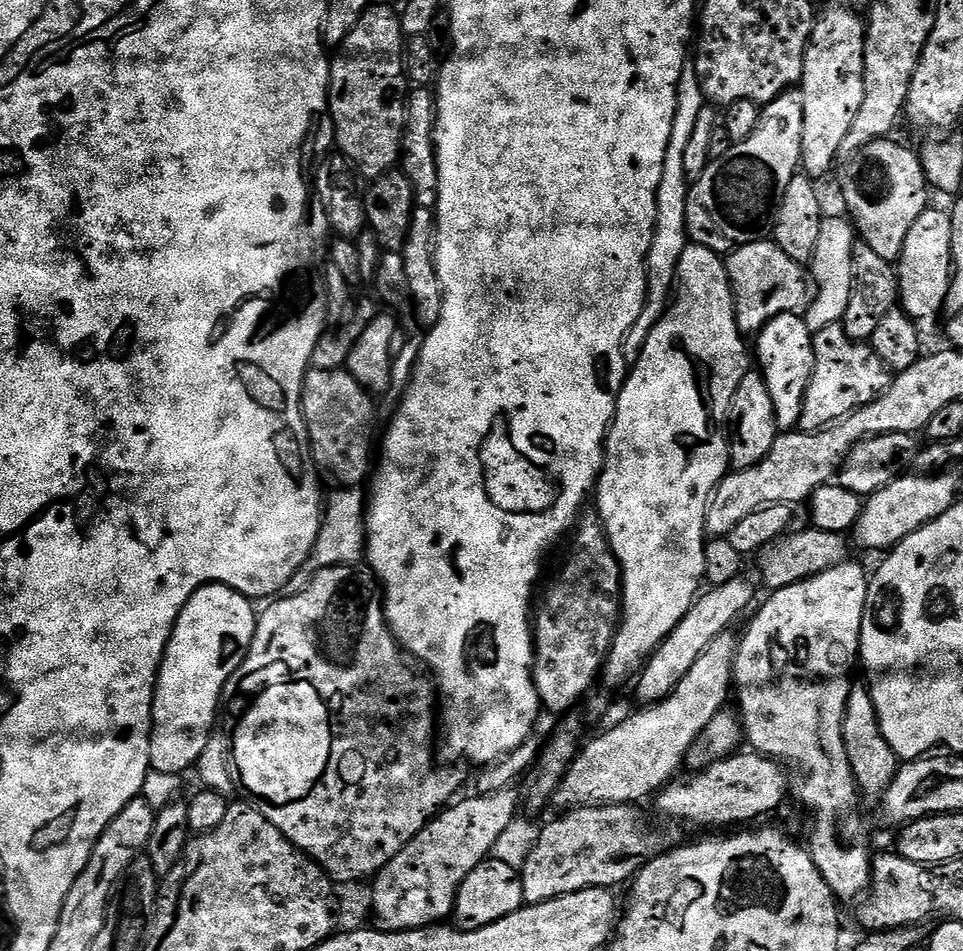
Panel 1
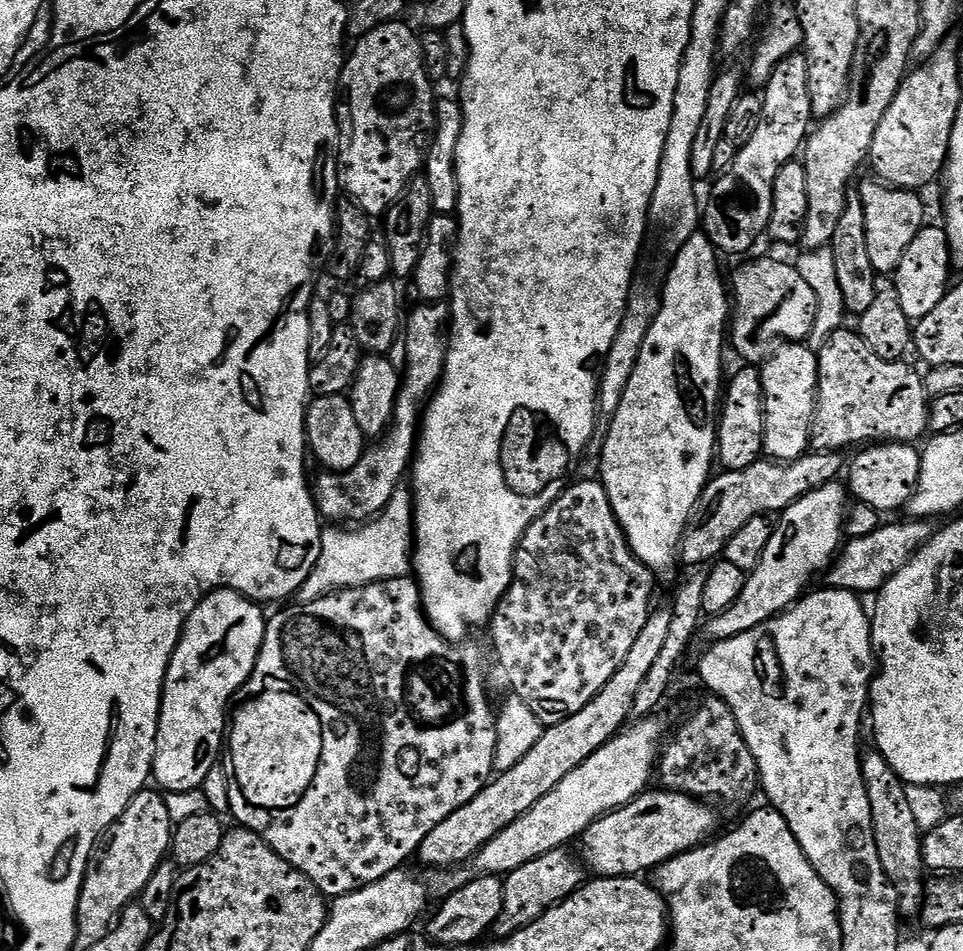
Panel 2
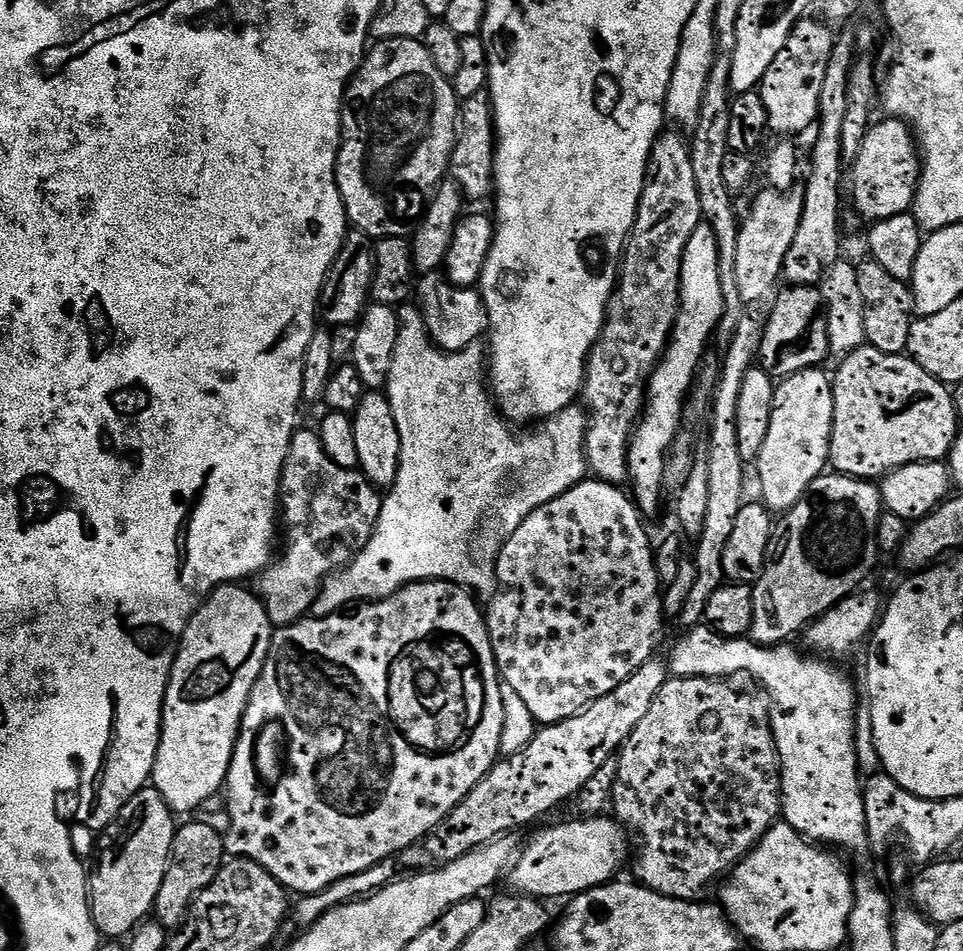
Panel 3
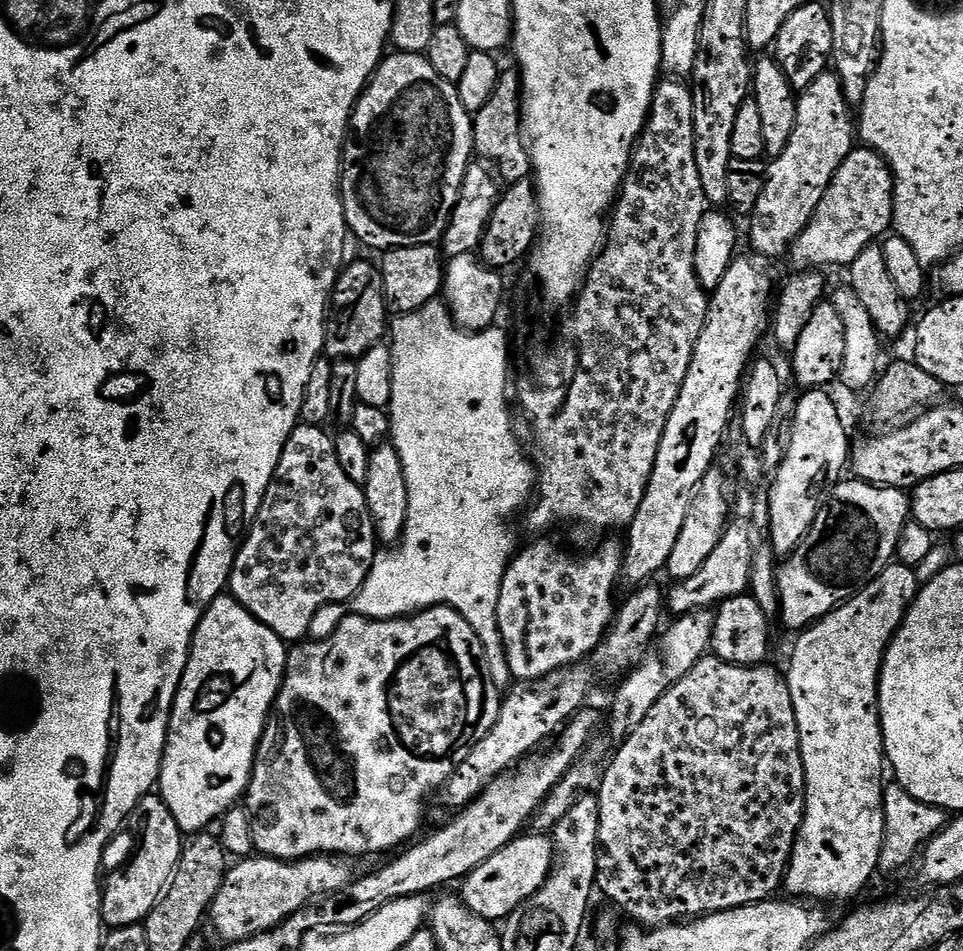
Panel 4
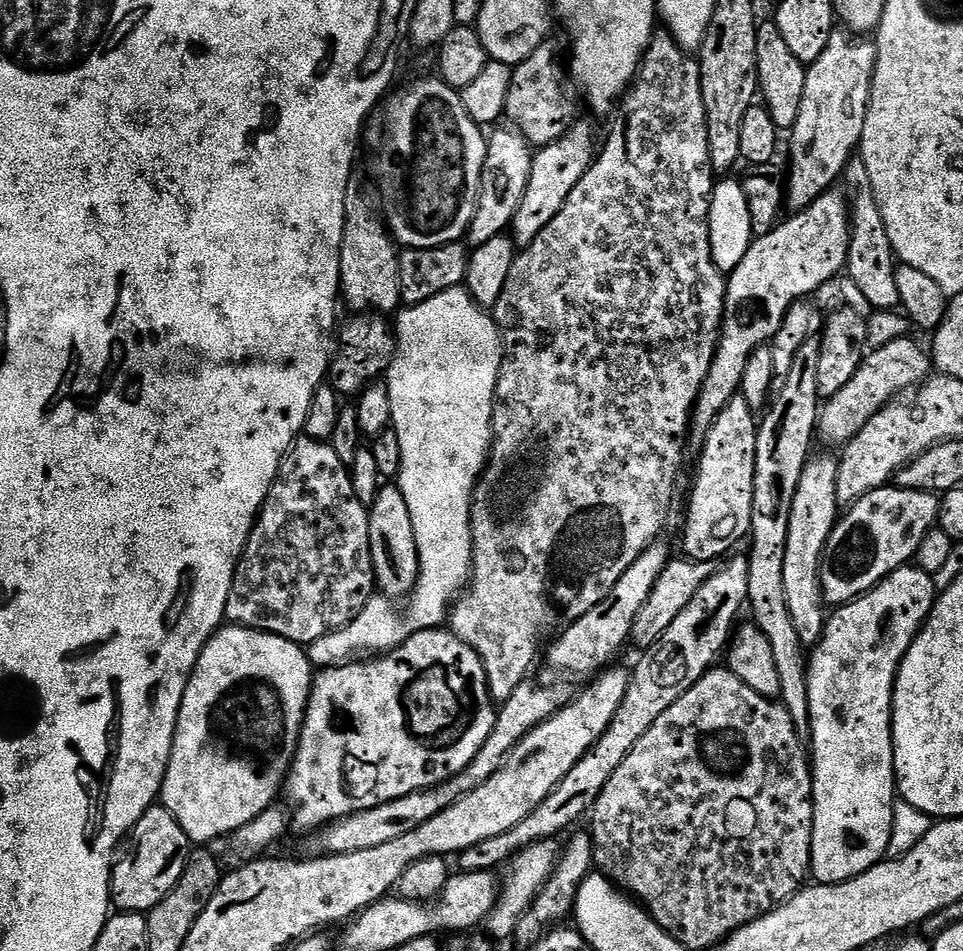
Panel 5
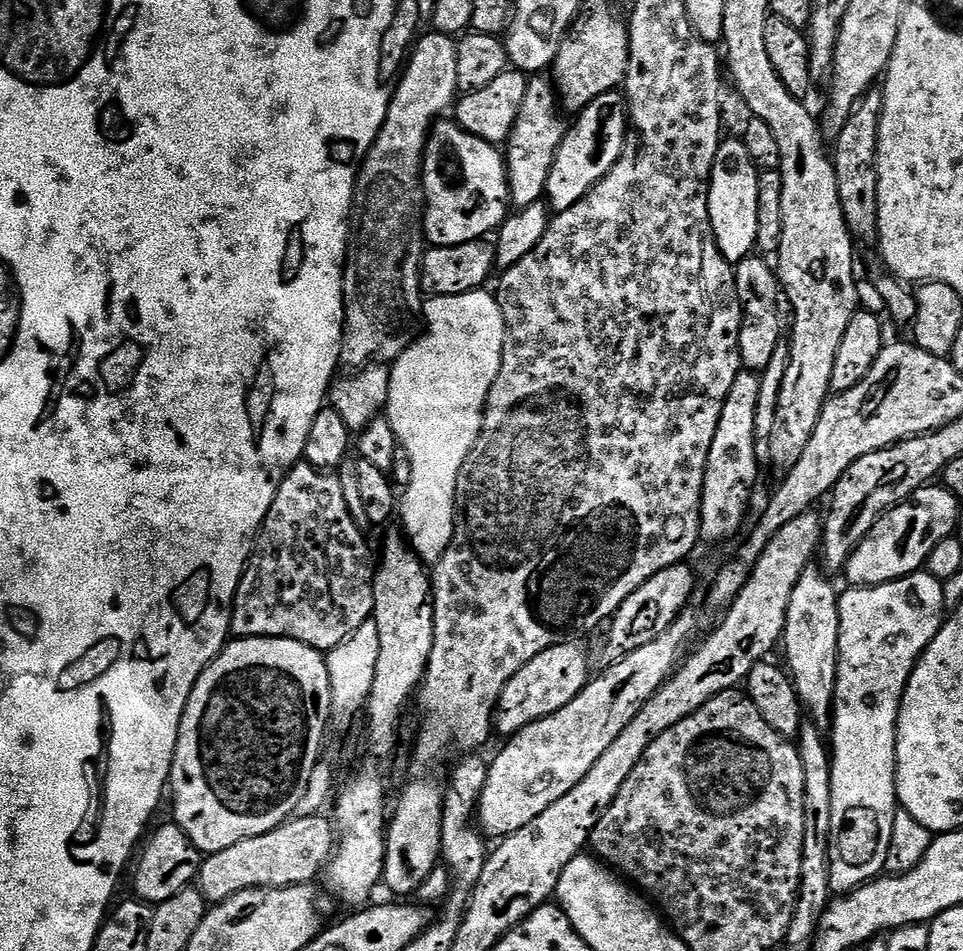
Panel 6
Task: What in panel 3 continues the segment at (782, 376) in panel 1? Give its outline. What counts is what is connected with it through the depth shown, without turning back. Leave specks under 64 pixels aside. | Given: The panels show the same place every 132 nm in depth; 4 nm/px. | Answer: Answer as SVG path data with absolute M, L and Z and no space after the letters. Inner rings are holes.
M823 367L807 368L793 376L785 376L776 384L774 394L774 414L770 418L770 431L762 450L754 462L754 468L760 475L760 492L762 503L769 512L783 514L790 511L800 500L808 496L808 488L819 476L825 475L829 467L830 434L834 426L834 394L832 393L832 376L824 373Z

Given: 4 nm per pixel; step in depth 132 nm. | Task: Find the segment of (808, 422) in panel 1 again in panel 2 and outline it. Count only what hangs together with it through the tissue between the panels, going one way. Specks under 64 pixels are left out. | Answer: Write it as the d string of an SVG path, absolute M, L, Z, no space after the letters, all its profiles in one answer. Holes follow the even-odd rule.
M844 326L832 330L828 341L818 348L818 374L816 412L812 415L810 437L811 447L815 451L843 453L844 448L855 449L873 442L912 444L920 435L928 432L930 397L924 389L924 376L916 373L908 362L878 358L878 354L874 354L870 346L866 346L859 331L847 332Z

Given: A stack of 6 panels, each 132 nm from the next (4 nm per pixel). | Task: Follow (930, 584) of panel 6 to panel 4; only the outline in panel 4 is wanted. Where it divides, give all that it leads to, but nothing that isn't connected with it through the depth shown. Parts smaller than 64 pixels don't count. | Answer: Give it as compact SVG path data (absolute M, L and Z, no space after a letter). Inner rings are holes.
M893 562L878 574L867 586L860 589L856 595L844 601L839 608L828 613L815 624L803 629L792 648L792 661L788 664L786 679L790 698L794 702L794 714L798 726L798 738L800 739L800 753L804 763L804 778L806 781L806 795L804 797L804 821L800 823L800 832L796 835L796 844L792 847L792 857L788 859L788 870L784 873L783 887L788 888L787 895L792 898L807 898L812 902L824 902L820 900L848 900L856 896L872 880L872 875L877 875L880 866L880 851L882 850L882 838L884 837L884 790L886 779L886 757L884 755L884 735L880 725L880 668L884 664L884 652L892 636L899 630L900 623L908 612L908 605L921 589L921 584L915 578L915 567Z

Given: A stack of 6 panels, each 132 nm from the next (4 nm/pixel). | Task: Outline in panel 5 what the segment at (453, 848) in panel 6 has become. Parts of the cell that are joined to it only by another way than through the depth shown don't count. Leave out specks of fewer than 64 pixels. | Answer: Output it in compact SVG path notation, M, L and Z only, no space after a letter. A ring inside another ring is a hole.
M443 627L415 632L405 644L399 644L391 652L385 652L375 658L339 664L336 668L319 669L312 677L312 692L308 696L308 709L304 715L304 725L300 731L296 757L292 760L292 769L288 772L288 779L284 781L282 789L283 795L285 797L288 795L287 807L290 809L291 827L293 829L296 827L300 834L311 834L323 828L325 824L333 824L344 816L354 816L374 806L382 806L394 798L402 798L411 792L443 784L451 776L466 770L474 754L482 750L482 742L486 742L486 738L490 738L490 730L494 730L497 711L492 693L488 690L488 675L482 666L479 654L470 646L466 646L466 642L459 640L451 630L445 630Z

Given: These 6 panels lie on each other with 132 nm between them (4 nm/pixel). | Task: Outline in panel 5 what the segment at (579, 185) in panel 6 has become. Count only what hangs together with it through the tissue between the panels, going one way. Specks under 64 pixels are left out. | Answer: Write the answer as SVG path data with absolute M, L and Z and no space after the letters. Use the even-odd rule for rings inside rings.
M580 122L573 123L562 139L555 140L533 155L530 182L526 186L526 194L522 194L522 206L518 206L518 214L514 214L510 225L510 235L517 249L528 248L530 242L534 242L534 238L538 238L538 234L542 234L542 230L550 226L554 214L562 210L566 198L570 198L570 190L578 186L593 159L592 128Z

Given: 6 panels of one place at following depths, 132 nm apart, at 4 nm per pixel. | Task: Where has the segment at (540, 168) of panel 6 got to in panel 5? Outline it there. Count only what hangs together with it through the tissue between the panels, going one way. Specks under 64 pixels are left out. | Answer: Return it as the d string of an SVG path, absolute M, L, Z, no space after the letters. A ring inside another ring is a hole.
M497 127L497 132L487 137L488 149L482 166L480 197L466 237L472 248L482 246L482 242L490 242L490 238L498 238L509 231L514 214L518 214L518 206L522 206L522 194L526 194L526 186L530 182L533 145L521 132L503 127Z

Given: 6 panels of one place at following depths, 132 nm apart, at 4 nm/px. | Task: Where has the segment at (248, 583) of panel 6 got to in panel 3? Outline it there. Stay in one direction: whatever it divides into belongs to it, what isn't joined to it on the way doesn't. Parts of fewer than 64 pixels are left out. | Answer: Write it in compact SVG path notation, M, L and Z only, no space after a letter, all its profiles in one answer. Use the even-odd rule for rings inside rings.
M315 431L294 433L280 475L278 505L282 513L282 536L288 541L284 553L281 556L279 553L258 577L258 595L273 626L284 628L311 613L324 581L347 569L370 542L381 507L381 493L363 472L338 466L326 454Z

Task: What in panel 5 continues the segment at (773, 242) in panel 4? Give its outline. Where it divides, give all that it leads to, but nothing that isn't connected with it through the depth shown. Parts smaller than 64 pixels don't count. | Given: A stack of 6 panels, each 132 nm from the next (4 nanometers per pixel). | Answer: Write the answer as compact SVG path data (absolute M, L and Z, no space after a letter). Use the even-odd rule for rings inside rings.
M847 30L833 31L830 42L826 42L826 50L822 50L822 58L818 58L818 62L807 65L808 73L806 74L806 90L802 90L802 107L798 110L798 122L794 122L794 126L790 130L792 136L792 169L786 172L786 204L792 207L793 213L798 213L803 208L809 208L822 193L829 191L833 187L832 184L841 179L844 175L844 167L849 160L853 159L854 153L859 149L860 139L862 138L862 130L866 122L866 114L868 113L868 99L872 97L872 75L876 69L876 45L864 38L857 38L853 33Z

